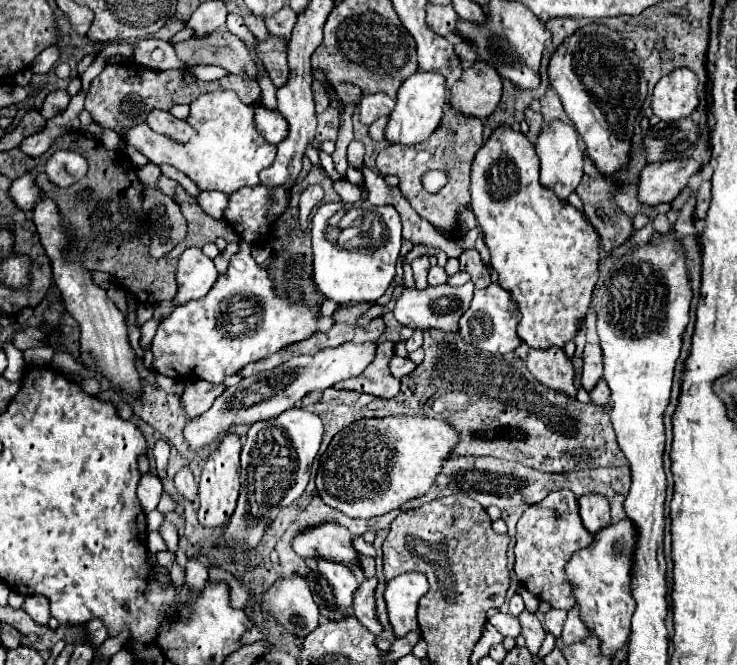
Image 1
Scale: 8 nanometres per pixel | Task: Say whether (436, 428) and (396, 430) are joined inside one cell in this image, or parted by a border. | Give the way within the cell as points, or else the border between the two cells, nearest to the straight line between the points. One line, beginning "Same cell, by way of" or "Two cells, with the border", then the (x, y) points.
Same cell, by way of (416, 432)

